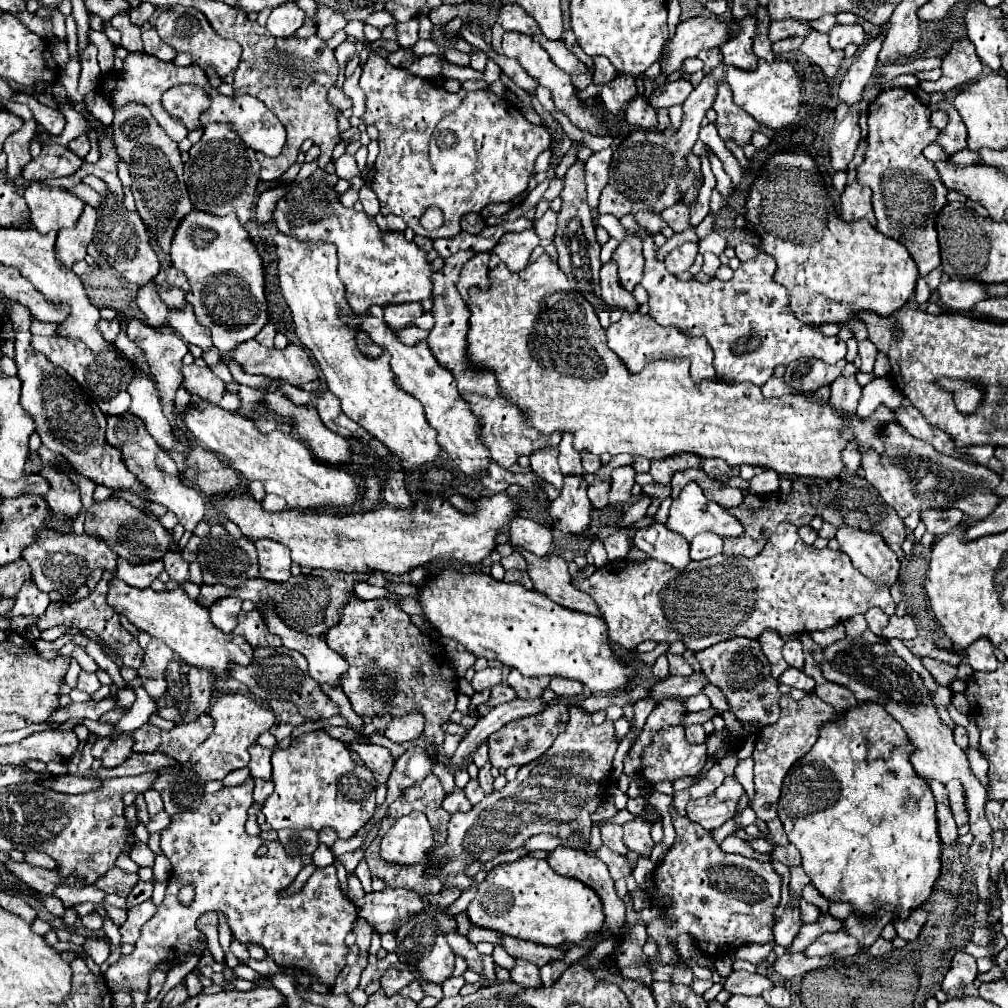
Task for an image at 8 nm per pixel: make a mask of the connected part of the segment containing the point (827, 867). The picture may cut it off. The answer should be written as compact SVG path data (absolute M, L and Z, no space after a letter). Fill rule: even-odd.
M865 701L865 705L857 703L857 709L849 709L849 713L845 713L845 717L837 717L835 721L825 723L821 727L817 743L811 747L809 753L805 753L805 757L801 757L801 761L797 761L793 765L793 769L787 773L783 787L781 787L779 819L785 827L789 841L801 851L801 857L803 857L801 865L803 865L805 873L811 877L811 883L829 901L847 901L855 907L855 913L861 913L861 915L869 915L869 913L877 911L879 907L883 907L887 911L895 911L897 919L905 919L905 917L909 917L909 913L913 909L917 909L929 897L929 893L935 885L935 879L939 877L943 845L941 845L941 839L937 833L935 801L933 801L933 793L931 793L929 785L921 777L917 777L917 773L909 761L909 753L913 753L913 745L909 745L909 741L905 741L905 731L901 729L901 725L897 725L897 721L893 721L893 717L889 717L889 713L885 709L881 709L881 705L869 705L867 701Z

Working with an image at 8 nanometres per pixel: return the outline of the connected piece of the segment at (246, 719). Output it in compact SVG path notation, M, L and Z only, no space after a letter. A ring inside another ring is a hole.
M225 693L225 695L221 695L209 707L209 715L215 719L215 729L209 735L209 739L195 749L195 753L191 755L191 761L189 761L191 769L203 781L225 779L227 773L245 767L249 763L247 747L253 745L255 739L275 723L275 715L273 715L271 709L255 703L251 697L241 695L241 693Z

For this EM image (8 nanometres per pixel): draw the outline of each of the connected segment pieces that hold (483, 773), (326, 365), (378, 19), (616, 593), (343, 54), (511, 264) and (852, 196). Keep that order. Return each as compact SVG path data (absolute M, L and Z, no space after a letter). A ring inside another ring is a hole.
M485 765L483 769L479 769L479 785L485 791L485 795L493 793L493 775L491 775L491 765Z
M279 231L275 235L275 251L279 259L279 287L293 313L295 333L317 359L327 389L339 397L343 413L397 453L403 467L417 469L433 463L441 447L435 441L435 429L429 427L423 415L423 405L395 385L389 355L377 359L365 357L355 343L357 327L349 327L339 319L339 311L349 315L353 315L353 311L347 305L345 287L337 273L337 247L325 241L297 241Z
M383 9L383 11L379 11L379 13L373 13L371 17L369 17L369 25L375 25L377 29L385 29L387 25L395 25L397 21L393 21L393 13L389 13L387 9Z
M787 521L781 523L781 525L777 527L777 531L769 537L765 549L763 549L757 557L751 557L751 559L749 559L749 557L729 557L729 555L725 555L725 553L719 553L717 557L709 557L709 559L705 559L705 561L691 561L685 569L673 569L671 565L661 563L661 561L655 561L655 559L647 559L647 561L629 561L629 559L621 559L621 561L611 561L611 563L607 563L605 567L597 569L597 571L595 571L591 577L587 577L587 579L573 579L573 583L575 583L577 589L581 589L581 591L585 591L587 595L593 597L593 601L599 605L599 609L601 609L601 613L603 613L603 619L605 619L605 623L607 623L607 627L609 627L609 639L615 641L615 643L619 643L619 645L625 647L625 649L635 649L639 643L649 641L649 639L653 639L653 641L657 641L657 643L663 643L663 641L665 641L665 643L673 643L673 641L679 639L679 641L685 643L687 649L691 649L693 653L697 653L697 651L701 651L701 649L707 649L707 647L711 647L711 645L715 645L715 643L719 643L719 641L727 641L727 639L733 639L733 637L757 639L757 637L759 637L763 631L767 631L767 629L775 629L775 631L781 633L781 635L811 633L811 631L817 631L817 629L827 629L827 627L831 627L831 625L835 625L835 623L843 623L843 621L851 619L851 617L857 615L857 613L865 613L865 611L871 609L871 607L881 607L887 615L893 615L893 613L895 613L895 603L893 603L893 599L891 599L891 595L889 595L889 587L877 585L877 581L869 581L863 573L859 573L859 571L853 567L853 563L849 561L849 557L847 557L843 551L815 549L813 545L811 545L811 547L805 545L803 539L799 537L797 527L795 527L793 523L787 523Z
M348 41L340 44L334 51L335 57L337 59L339 70L345 69L347 60L349 60L352 55L356 52L355 45L349 43Z
M533 229L521 233L505 233L491 253L497 253L511 271L521 271L529 263L531 251L537 245L539 245L539 237Z
M851 183L845 187L841 195L841 209L839 215L845 221L855 221L855 219L867 219L871 225L875 225L875 213L873 213L873 203L871 203L873 191L869 187L863 187L859 183Z

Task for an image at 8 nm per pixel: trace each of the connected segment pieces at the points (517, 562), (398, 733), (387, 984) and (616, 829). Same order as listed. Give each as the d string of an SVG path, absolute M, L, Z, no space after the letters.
M513 553L509 557L503 557L501 559L501 565L505 569L521 569L521 571L527 571L527 561L525 561L525 557L521 553Z
M409 713L405 717L395 717L389 723L389 727L385 731L385 737L391 739L393 743L397 743L397 745L403 745L403 743L419 739L421 733L423 733L421 713Z
M395 967L387 969L381 977L381 989L385 991L385 995L395 995L399 993L403 987L407 987L411 981L415 981L415 975L409 971L399 971Z
M605 823L605 825L601 825L601 839L603 839L603 845L609 847L611 851L627 855L629 849L625 849L623 827L621 825L617 825L617 823Z

